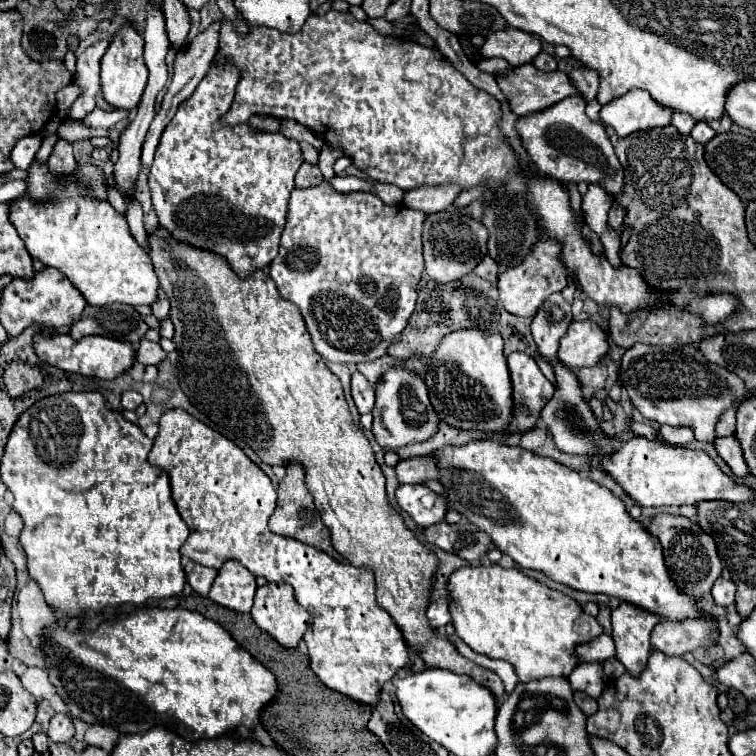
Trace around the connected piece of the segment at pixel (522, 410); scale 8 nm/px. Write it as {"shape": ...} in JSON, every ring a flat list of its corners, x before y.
{"shape":[[512,352,508,356,508,368,514,388,512,432,526,432,538,422,544,402,554,394,554,386,542,374,536,360,524,352]]}

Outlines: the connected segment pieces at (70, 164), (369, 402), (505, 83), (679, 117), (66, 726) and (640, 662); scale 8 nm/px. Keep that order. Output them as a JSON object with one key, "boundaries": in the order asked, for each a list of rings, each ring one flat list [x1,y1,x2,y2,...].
{"boundaries":[[[58,140,50,158,48,158,50,168,56,174,72,174,76,170,76,160,72,156,72,144,68,140]],[[358,370,352,374,352,398,354,398,360,414,368,414,374,410,374,404,376,404,374,388,364,378,364,374,360,374]],[[532,64,530,66,518,66,510,74,506,74,506,76,498,76,498,82,500,82,500,88,502,88,504,96,510,102,510,110,514,110,514,114,518,114,518,116,542,112,542,110,558,104,560,100,564,100,568,96,580,94,576,90,576,86,572,84,572,80,568,78,568,74,564,74,560,70,540,72]],[[672,114,672,126,680,132,680,134,690,134,692,126,696,122,692,122,692,118,688,118,688,114]],[[54,714,50,720,48,736,56,744,68,744,74,740,74,724,68,714]],[[618,602,618,606,612,608,612,638,616,644,616,658,626,666,630,674,640,674,640,670,644,670,648,654,652,652,650,632,660,620,662,616,656,616,644,608,632,606,630,602]]]}

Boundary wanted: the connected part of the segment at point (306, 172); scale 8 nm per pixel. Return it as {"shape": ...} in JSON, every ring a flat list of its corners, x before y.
{"shape":[[304,162,296,174,296,188,312,188,312,186,320,186,324,182,318,166,312,166,308,162]]}

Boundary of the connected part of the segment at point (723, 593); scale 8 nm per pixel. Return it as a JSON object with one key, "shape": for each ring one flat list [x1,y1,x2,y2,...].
{"shape":[[718,578,714,582,714,588,712,588,712,598,718,606,730,606,734,604,734,594,736,594,736,584,732,580,726,580,726,578]]}

